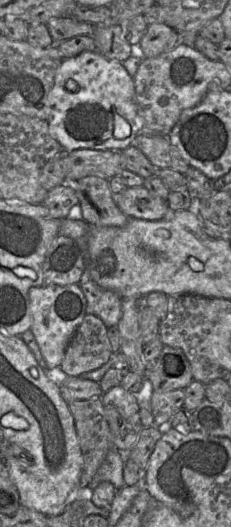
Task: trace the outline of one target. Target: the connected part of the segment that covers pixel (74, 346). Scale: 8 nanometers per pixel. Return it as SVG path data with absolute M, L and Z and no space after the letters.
M86 314L67 346L61 371L70 377L79 377L103 366L113 354L107 332L99 317Z

